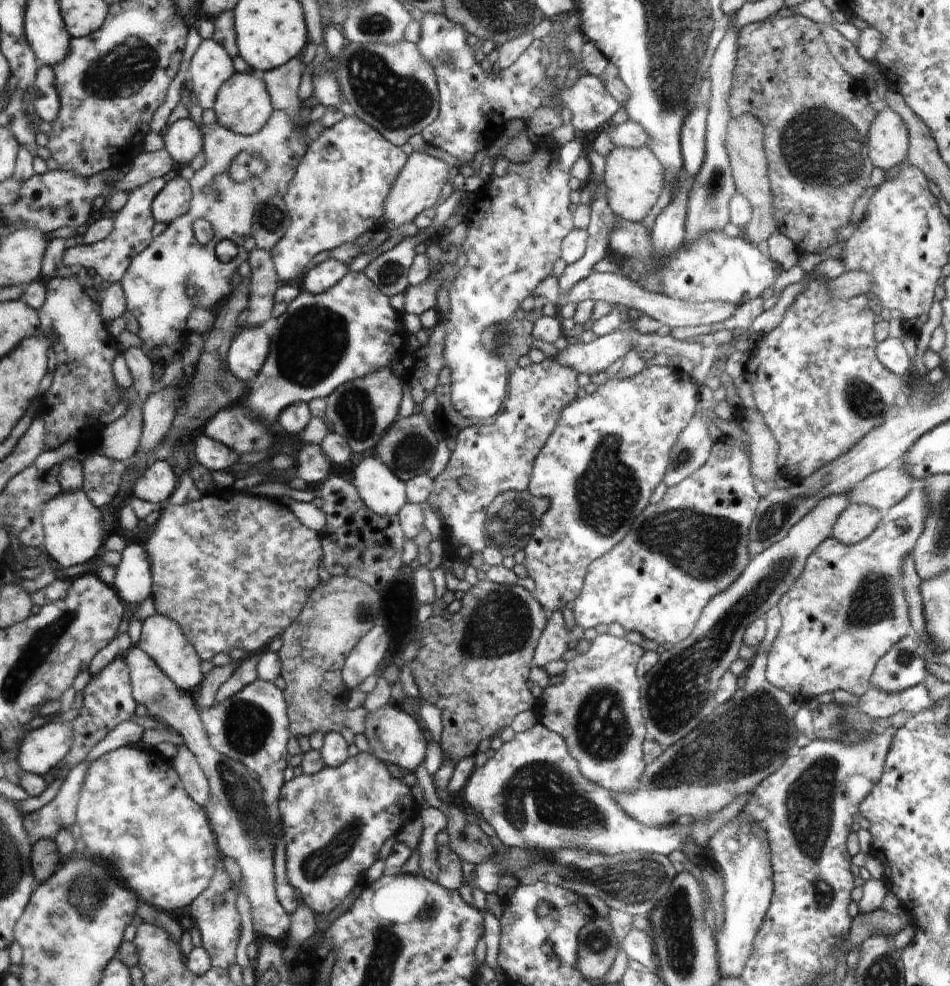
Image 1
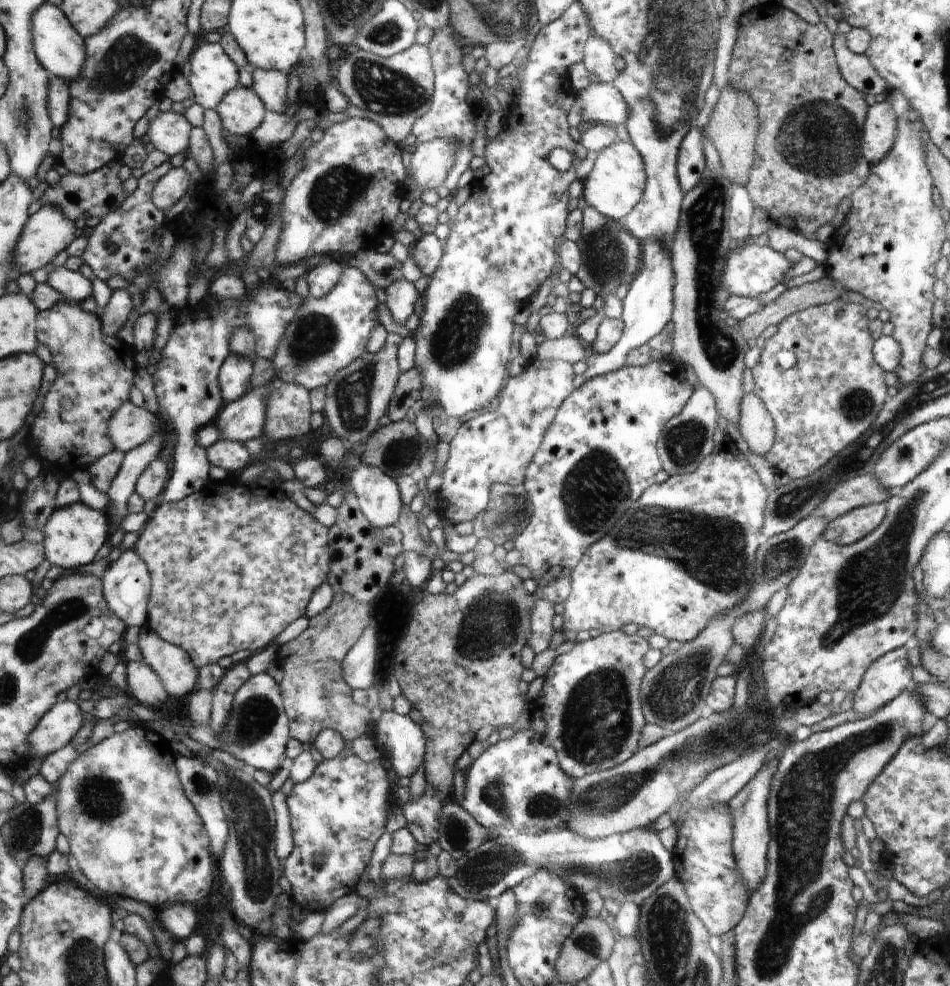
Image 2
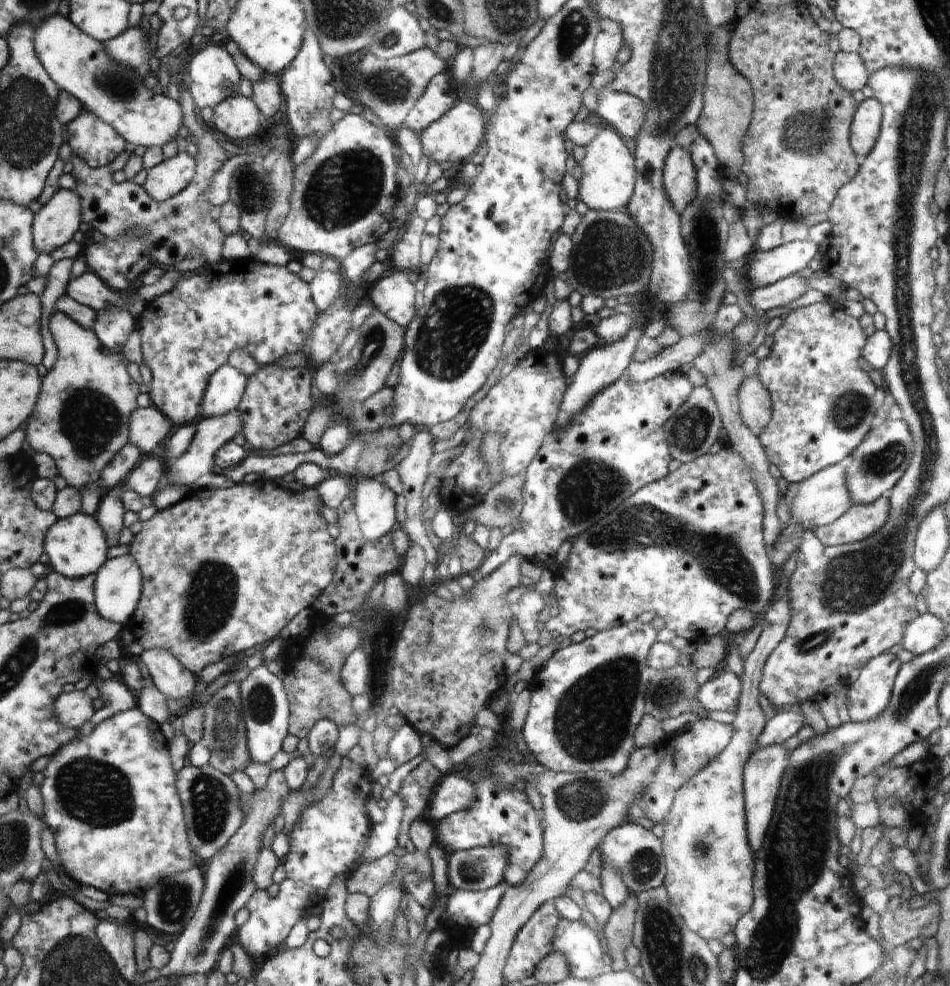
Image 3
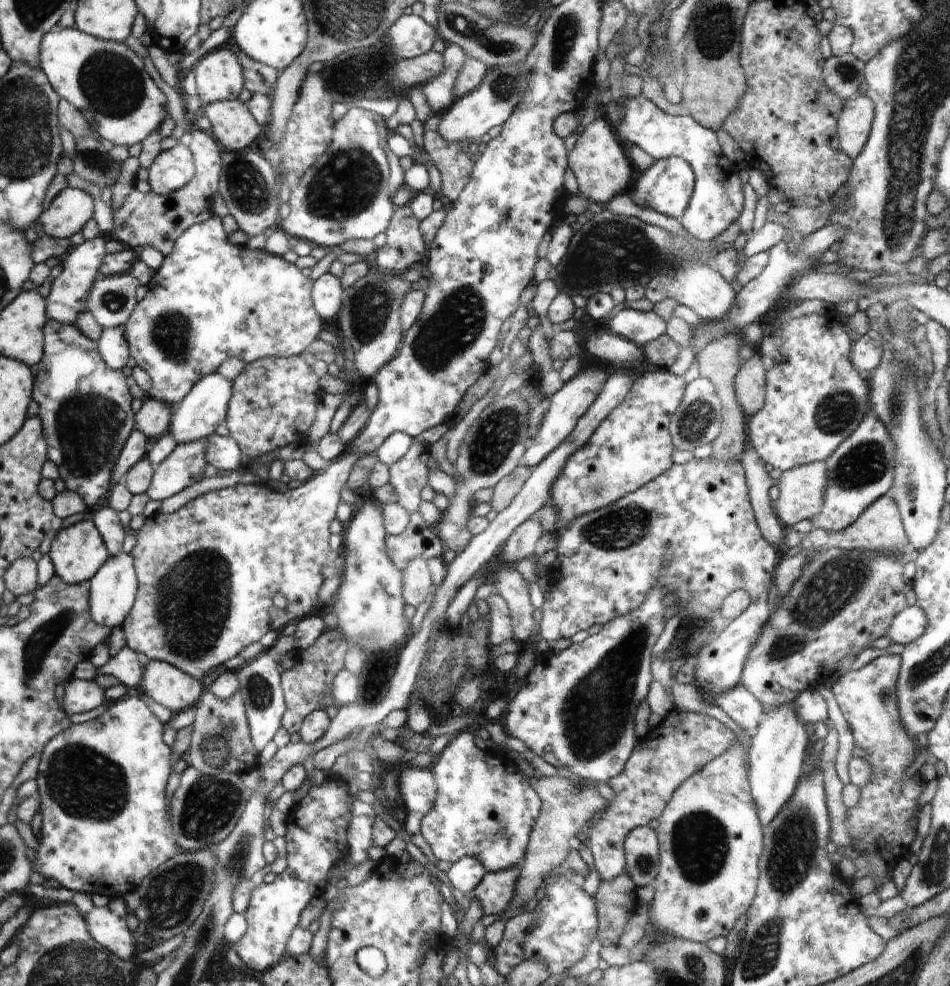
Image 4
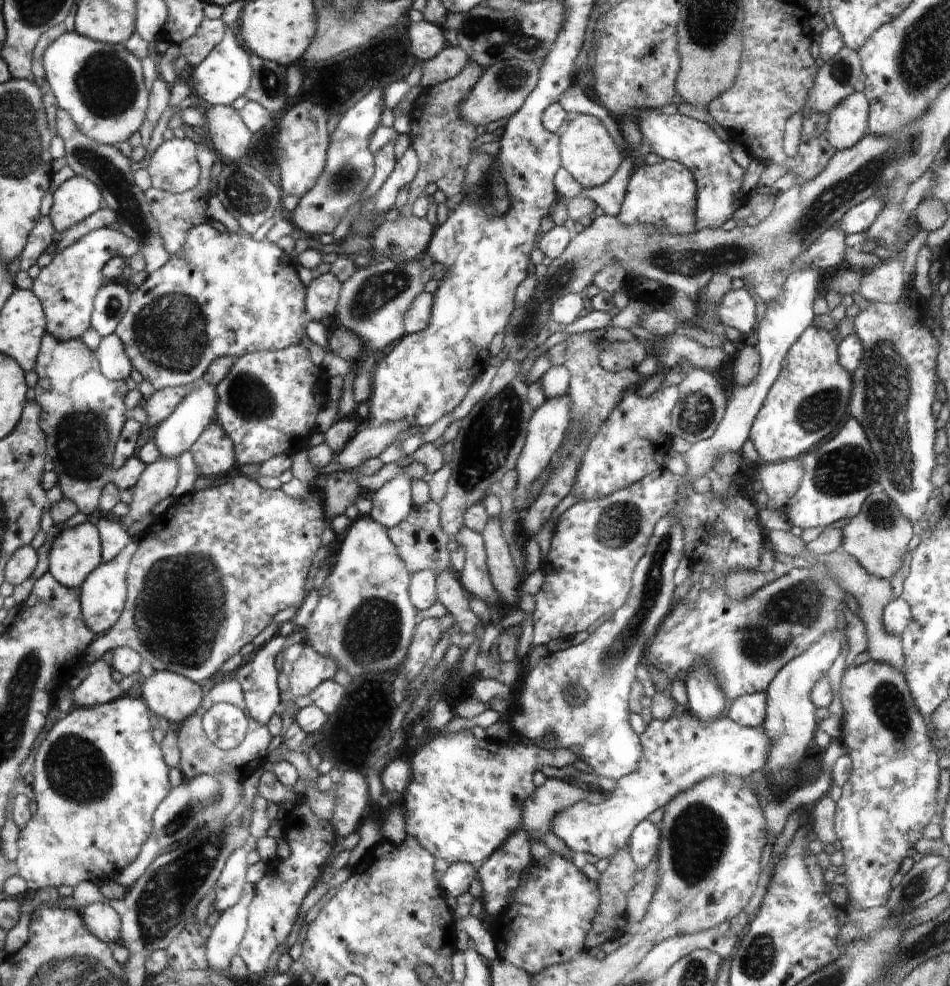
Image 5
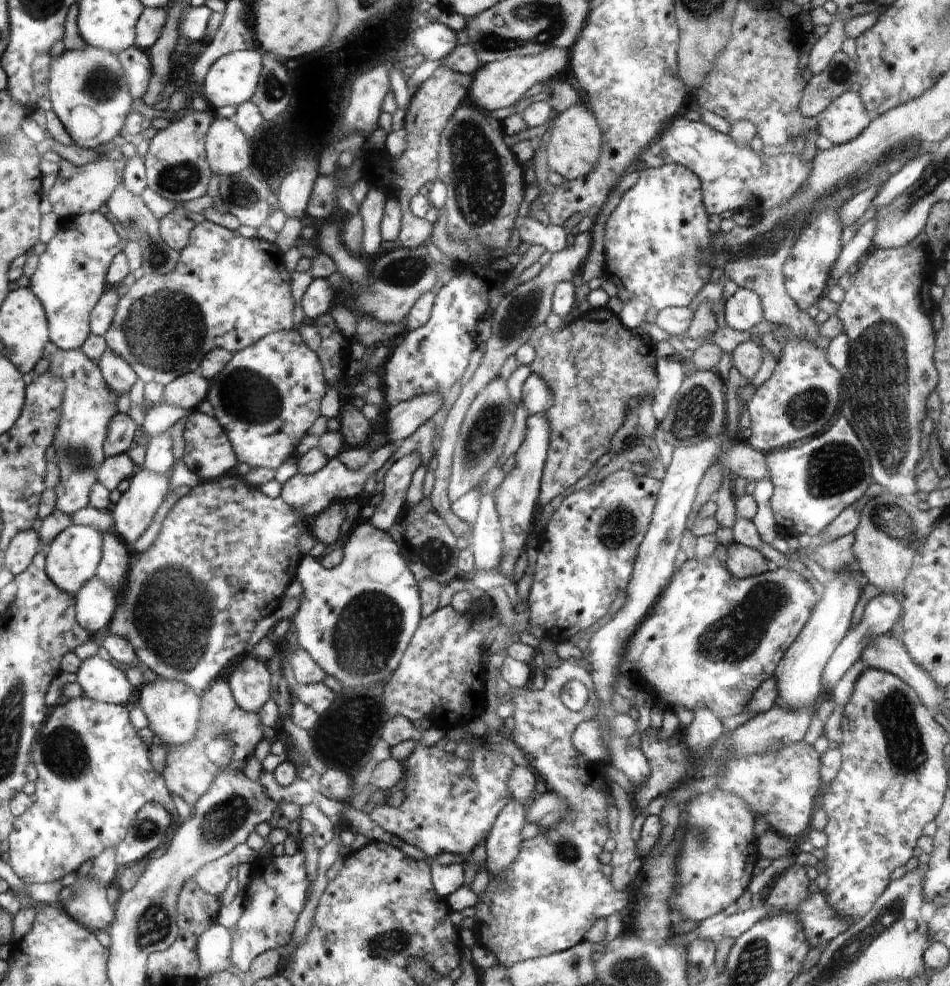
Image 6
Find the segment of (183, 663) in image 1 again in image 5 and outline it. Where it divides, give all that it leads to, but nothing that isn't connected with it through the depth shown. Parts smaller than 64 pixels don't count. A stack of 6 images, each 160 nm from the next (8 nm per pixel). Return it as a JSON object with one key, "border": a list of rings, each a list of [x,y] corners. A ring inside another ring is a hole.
{"border":[[[168,670],[155,671],[149,678],[141,679],[144,683],[142,684],[141,698],[148,710],[166,718],[169,723],[183,724],[190,716],[196,715],[199,711],[200,700],[202,700],[204,692],[198,683]]]}

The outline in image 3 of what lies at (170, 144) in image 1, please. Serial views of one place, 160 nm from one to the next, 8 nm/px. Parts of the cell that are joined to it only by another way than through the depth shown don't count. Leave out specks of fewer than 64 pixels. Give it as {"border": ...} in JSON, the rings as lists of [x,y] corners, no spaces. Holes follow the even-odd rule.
{"border":[[[50,16],[35,30],[36,33],[36,52],[40,58],[42,67],[46,73],[56,82],[58,88],[64,92],[68,92],[70,96],[76,98],[82,104],[84,110],[90,109],[94,116],[98,116],[100,120],[110,124],[125,140],[137,146],[162,147],[164,144],[175,140],[175,137],[182,126],[182,112],[180,112],[180,104],[174,102],[172,98],[166,96],[152,94],[144,88],[142,78],[138,76],[136,70],[132,66],[126,64],[118,64],[118,60],[114,60],[108,52],[106,52],[105,44],[95,40],[88,33],[78,29],[68,17]]]}

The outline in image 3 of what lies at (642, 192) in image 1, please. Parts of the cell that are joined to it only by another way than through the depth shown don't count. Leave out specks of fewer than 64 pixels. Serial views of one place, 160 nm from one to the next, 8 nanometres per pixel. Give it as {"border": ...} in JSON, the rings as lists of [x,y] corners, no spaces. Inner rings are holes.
{"border":[[[600,127],[600,132],[592,136],[586,144],[585,155],[578,163],[582,168],[582,177],[578,180],[577,199],[588,209],[620,210],[627,212],[627,205],[636,183],[634,156],[625,141],[609,127]]]}

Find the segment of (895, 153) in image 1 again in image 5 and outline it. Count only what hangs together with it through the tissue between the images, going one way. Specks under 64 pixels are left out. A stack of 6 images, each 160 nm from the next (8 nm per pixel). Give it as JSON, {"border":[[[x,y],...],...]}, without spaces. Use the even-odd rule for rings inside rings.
{"border":[[[854,92],[842,100],[828,114],[826,134],[828,143],[835,150],[855,146],[867,133],[869,104],[863,92]]]}

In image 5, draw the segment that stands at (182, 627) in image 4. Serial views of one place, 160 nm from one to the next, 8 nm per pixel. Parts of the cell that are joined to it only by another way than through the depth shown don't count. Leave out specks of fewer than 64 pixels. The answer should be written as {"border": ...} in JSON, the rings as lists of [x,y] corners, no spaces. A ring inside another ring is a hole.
{"border":[[[406,422],[359,427],[348,445],[336,455],[335,462],[342,470],[357,470],[366,460],[380,457],[390,444],[394,444],[394,440],[398,440],[398,434],[404,434],[409,427],[411,425]],[[237,472],[232,474],[224,484],[218,483],[206,490],[194,490],[178,497],[165,512],[162,512],[162,515],[155,518],[152,525],[135,542],[137,548],[128,564],[129,577],[126,584],[125,611],[122,612],[121,619],[114,624],[113,628],[110,628],[109,632],[97,636],[89,645],[89,649],[83,655],[88,664],[101,659],[106,652],[114,651],[114,648],[126,646],[132,648],[141,660],[147,660],[155,671],[168,670],[178,673],[203,686],[215,683],[221,678],[222,668],[226,668],[226,664],[230,664],[230,660],[234,660],[234,656],[238,656],[242,647],[246,644],[254,644],[254,640],[258,640],[258,636],[262,636],[262,632],[266,632],[266,628],[270,628],[270,624],[274,624],[274,618],[280,610],[284,610],[288,606],[300,608],[300,604],[310,596],[310,572],[314,572],[314,560],[318,560],[318,552],[322,552],[322,540],[326,540],[326,528],[333,528],[335,533],[339,533],[353,523],[343,514],[336,516],[332,521],[326,516],[326,500],[321,487],[322,480],[319,480],[318,484],[317,487],[311,488],[308,496],[294,498],[288,497],[281,489],[265,490],[257,484],[255,479]]]}

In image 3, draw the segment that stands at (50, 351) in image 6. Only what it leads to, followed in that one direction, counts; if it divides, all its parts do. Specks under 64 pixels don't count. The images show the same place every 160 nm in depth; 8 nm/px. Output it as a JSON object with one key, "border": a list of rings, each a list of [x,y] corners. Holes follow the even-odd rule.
{"border":[[[54,311],[50,316],[50,334],[57,348],[57,359],[46,375],[42,376],[41,399],[37,401],[33,415],[26,424],[26,446],[35,453],[49,455],[68,486],[82,492],[101,480],[101,472],[129,444],[129,428],[133,412],[142,408],[138,396],[142,396],[142,384],[130,376],[130,360],[123,352],[110,352],[101,344],[92,329],[82,328],[65,313]]]}

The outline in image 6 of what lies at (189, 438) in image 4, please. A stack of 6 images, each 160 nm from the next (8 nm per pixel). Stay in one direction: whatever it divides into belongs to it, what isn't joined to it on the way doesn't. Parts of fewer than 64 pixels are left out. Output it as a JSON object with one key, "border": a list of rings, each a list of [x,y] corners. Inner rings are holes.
{"border":[[[174,425],[164,432],[160,432],[158,436],[151,438],[147,448],[145,448],[144,463],[140,469],[148,470],[152,474],[169,474],[174,464],[174,456],[172,456],[172,436]]]}

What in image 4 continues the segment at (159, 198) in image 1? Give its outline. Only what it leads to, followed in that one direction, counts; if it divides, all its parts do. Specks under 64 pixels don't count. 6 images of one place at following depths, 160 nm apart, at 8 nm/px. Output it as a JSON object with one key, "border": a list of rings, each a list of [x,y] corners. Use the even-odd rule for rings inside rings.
{"border":[[[181,142],[160,152],[148,168],[148,182],[152,192],[172,195],[185,187],[194,178],[193,152]]]}

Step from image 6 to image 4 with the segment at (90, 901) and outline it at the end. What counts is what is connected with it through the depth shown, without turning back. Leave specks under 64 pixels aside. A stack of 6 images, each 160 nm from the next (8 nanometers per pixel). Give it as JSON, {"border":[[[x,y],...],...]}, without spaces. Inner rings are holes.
{"border":[[[114,900],[101,908],[94,907],[86,914],[86,924],[89,925],[89,933],[93,934],[93,940],[110,952],[116,952],[116,956],[124,961],[135,958],[135,938],[132,938],[126,926],[129,912],[127,904]]]}

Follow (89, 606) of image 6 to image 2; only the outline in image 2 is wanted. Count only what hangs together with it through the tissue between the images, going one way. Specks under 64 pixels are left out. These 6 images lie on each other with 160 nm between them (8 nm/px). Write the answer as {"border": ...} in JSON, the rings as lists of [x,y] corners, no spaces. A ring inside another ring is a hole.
{"border":[[[130,548],[120,554],[120,557],[113,562],[104,572],[102,580],[105,581],[105,599],[109,603],[110,610],[119,616],[130,626],[143,627],[148,623],[148,602],[152,597],[152,574],[148,565],[138,556],[138,553]]]}

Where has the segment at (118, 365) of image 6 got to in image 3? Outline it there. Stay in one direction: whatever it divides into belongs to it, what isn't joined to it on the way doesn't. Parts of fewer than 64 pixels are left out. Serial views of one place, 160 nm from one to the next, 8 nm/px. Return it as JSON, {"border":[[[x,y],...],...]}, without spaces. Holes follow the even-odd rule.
{"border":[[[112,308],[97,314],[93,332],[110,352],[122,352],[131,333],[136,328],[136,320],[130,312]]]}

